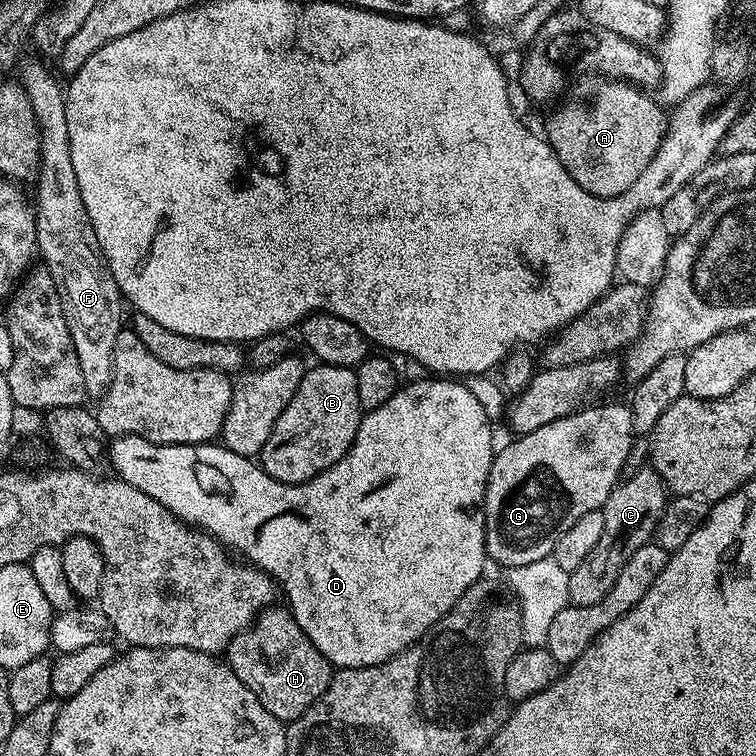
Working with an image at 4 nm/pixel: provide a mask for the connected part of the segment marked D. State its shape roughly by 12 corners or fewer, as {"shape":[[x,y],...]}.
{"shape":[[405,383],[283,484],[117,436],[115,475],[282,586],[337,669],[485,575],[493,421]]}

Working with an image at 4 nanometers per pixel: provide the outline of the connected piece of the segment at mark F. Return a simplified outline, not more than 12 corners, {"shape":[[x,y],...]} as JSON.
{"shape":[[19,65],[40,131],[36,247],[84,391],[112,381],[126,304],[70,162],[65,89]]}

